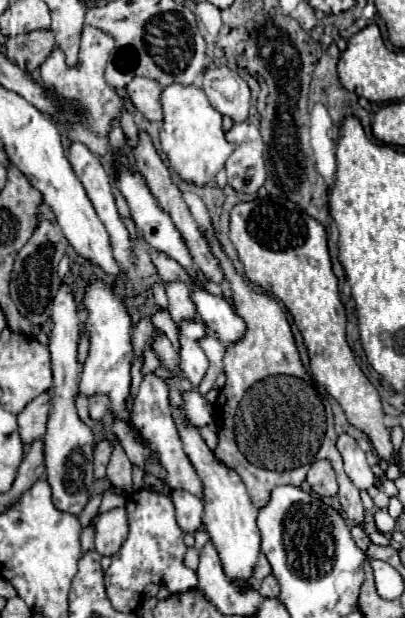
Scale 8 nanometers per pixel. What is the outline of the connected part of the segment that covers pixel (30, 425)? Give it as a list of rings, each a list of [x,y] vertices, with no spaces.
[[[40,394],[34,398],[20,414],[18,414],[18,428],[20,428],[20,438],[24,444],[34,442],[36,438],[42,438],[46,432],[46,422],[48,422],[48,412],[50,412],[50,396]]]

